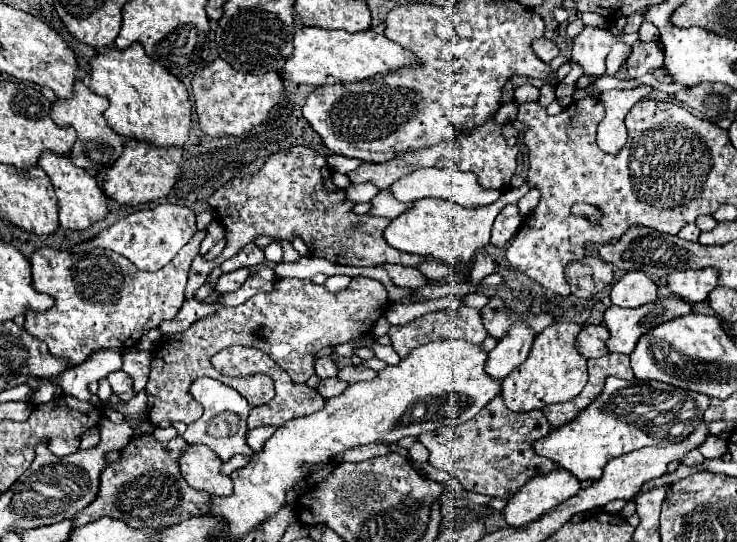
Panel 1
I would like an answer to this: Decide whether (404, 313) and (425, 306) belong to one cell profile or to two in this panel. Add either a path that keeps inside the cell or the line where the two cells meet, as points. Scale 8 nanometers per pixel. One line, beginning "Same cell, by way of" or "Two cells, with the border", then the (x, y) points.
Same cell, by way of (414, 310)

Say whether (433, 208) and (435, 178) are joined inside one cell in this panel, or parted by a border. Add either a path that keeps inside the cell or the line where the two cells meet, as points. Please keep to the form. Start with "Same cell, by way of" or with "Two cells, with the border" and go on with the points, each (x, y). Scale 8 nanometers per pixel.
Two cells, with the border (410, 204), (419, 199), (436, 197), (454, 201), (463, 207), (481, 208), (498, 201), (501, 192)

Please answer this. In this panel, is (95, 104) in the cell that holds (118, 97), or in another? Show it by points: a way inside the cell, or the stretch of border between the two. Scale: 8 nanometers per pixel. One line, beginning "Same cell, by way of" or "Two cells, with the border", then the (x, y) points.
Two cells, with the border (86, 81), (88, 86), (97, 95), (107, 97), (109, 106), (103, 113), (104, 118), (126, 140)

